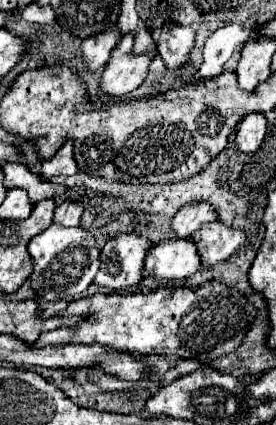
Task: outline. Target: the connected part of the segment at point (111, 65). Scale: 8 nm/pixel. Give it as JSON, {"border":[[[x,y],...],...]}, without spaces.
{"border":[[[124,34],[118,46],[114,48],[106,70],[102,74],[102,92],[110,96],[124,96],[136,90],[144,78],[148,76],[148,66],[150,62],[158,56],[158,50],[150,54],[134,54],[134,36]]]}

